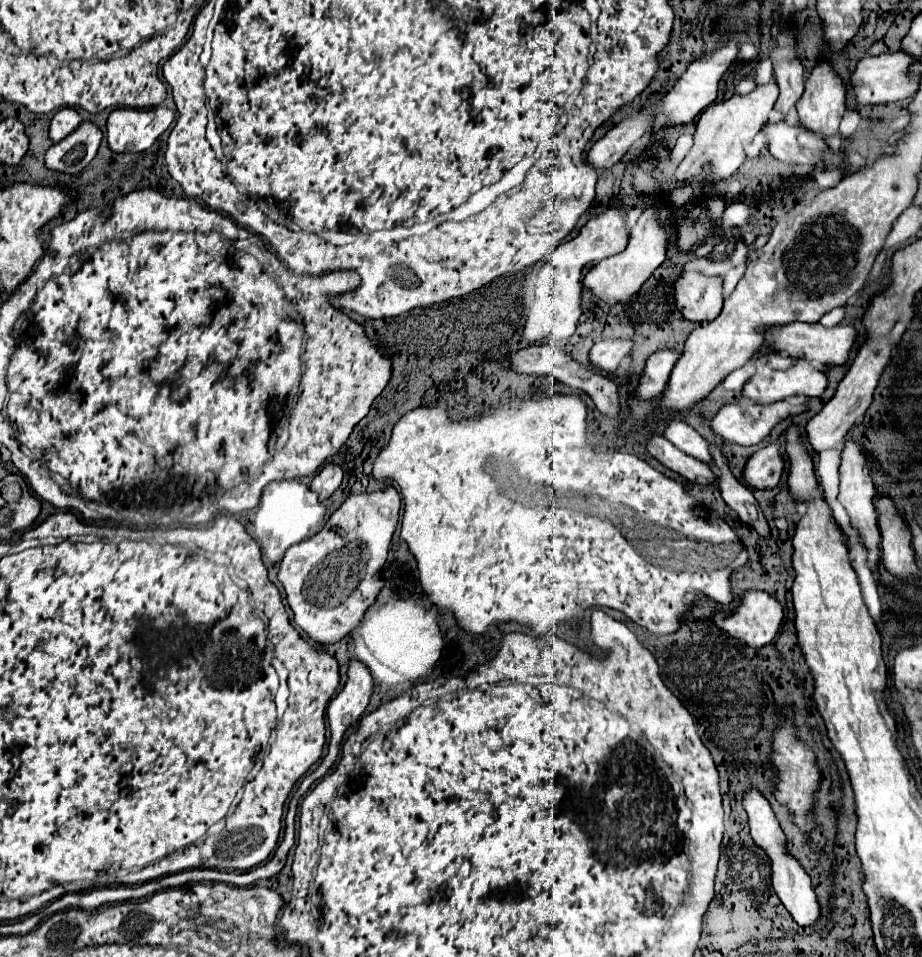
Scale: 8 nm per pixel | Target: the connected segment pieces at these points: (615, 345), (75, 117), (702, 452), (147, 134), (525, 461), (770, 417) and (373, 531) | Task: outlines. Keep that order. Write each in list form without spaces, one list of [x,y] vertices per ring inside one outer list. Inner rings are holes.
[[[601,340],[591,348],[589,360],[595,368],[603,372],[613,372],[619,362],[629,354],[631,346],[633,342],[629,340]]]
[[[61,108],[55,112],[55,116],[51,118],[51,126],[49,126],[49,136],[53,142],[63,140],[67,134],[71,134],[79,124],[81,124],[81,116],[75,108]]]
[[[673,420],[667,430],[665,430],[665,438],[669,442],[673,442],[679,450],[683,450],[689,456],[695,456],[697,460],[711,464],[711,452],[709,452],[709,444],[703,436],[699,436],[691,426],[687,426],[681,420]]]
[[[157,106],[147,110],[115,108],[107,120],[107,142],[113,152],[143,152],[169,128],[175,114]]]
[[[555,394],[549,398],[543,396],[519,396],[509,398],[507,404],[501,404],[493,414],[483,418],[467,418],[461,422],[451,422],[447,418],[445,408],[417,408],[405,414],[393,428],[389,444],[377,456],[373,466],[373,476],[387,480],[389,476],[397,482],[403,496],[403,540],[409,544],[411,554],[419,562],[421,584],[429,598],[441,608],[453,612],[459,626],[469,634],[483,636],[491,624],[515,620],[531,626],[537,634],[551,632],[557,624],[577,624],[583,620],[587,608],[613,608],[623,612],[635,624],[647,628],[651,634],[671,634],[679,628],[681,620],[687,616],[689,606],[699,594],[717,604],[729,604],[733,600],[729,588],[729,574],[745,566],[747,550],[741,544],[741,538],[731,530],[731,526],[721,520],[717,514],[703,512],[695,498],[687,496],[683,486],[665,474],[657,472],[645,460],[618,450],[608,451],[607,454],[597,454],[589,446],[585,434],[585,402],[579,396],[563,396]],[[557,494],[571,494],[563,502],[557,504]]]
[[[785,400],[767,406],[749,404],[743,408],[729,404],[719,408],[719,412],[709,420],[709,426],[725,442],[753,446],[759,444],[777,422],[785,420],[791,414],[799,414],[801,410],[803,406],[791,406]]]
[[[393,486],[381,492],[347,496],[313,538],[295,544],[283,558],[279,582],[287,592],[295,624],[315,642],[337,642],[363,618],[383,588],[381,568],[399,522],[401,496]]]

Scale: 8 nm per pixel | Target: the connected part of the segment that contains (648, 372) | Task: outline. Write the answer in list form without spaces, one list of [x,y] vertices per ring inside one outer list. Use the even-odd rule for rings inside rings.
[[[659,350],[659,352],[651,354],[647,358],[643,374],[633,390],[633,398],[637,398],[637,400],[657,398],[661,394],[661,390],[665,388],[665,382],[669,378],[671,368],[675,366],[677,358],[679,358],[679,354],[673,350]]]

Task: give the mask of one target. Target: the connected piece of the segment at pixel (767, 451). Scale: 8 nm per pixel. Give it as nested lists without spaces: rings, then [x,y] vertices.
[[[769,444],[767,448],[761,448],[747,460],[743,468],[743,482],[759,490],[775,488],[781,480],[781,472],[783,472],[783,450],[779,444]]]

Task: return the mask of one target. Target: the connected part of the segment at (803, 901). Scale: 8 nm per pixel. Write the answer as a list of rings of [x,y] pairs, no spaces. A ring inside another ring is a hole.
[[[751,786],[743,792],[743,808],[749,816],[749,830],[751,830],[751,838],[753,838],[755,846],[761,848],[771,860],[771,880],[773,880],[773,890],[775,890],[777,898],[791,912],[791,916],[797,924],[801,924],[801,926],[815,924],[819,918],[819,904],[817,904],[817,896],[813,892],[811,876],[805,872],[801,862],[789,852],[785,832],[781,830],[779,820],[773,812],[769,800],[761,794],[761,790],[757,786]]]

